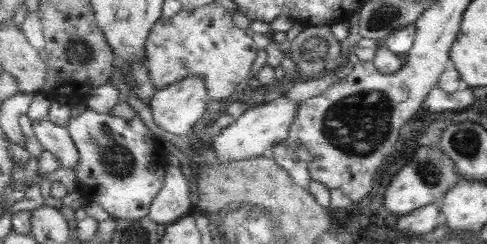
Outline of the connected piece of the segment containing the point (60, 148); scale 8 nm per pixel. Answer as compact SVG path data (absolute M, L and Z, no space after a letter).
M47 118L32 122L32 129L44 149L54 153L61 161L61 167L75 169L80 152L67 127Z

